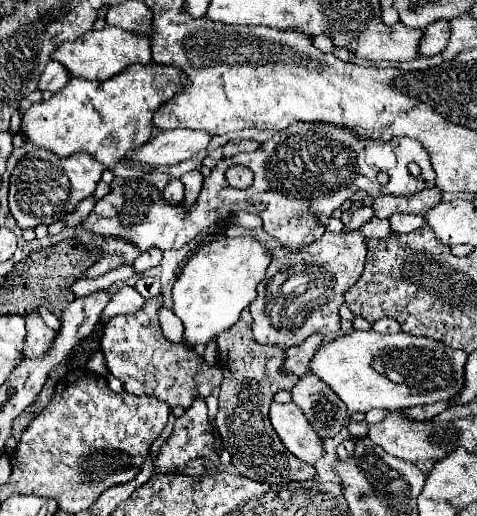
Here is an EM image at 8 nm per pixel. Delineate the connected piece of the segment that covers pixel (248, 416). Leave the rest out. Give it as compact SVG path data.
M245 308L241 312L239 322L227 330L225 334L217 336L219 346L219 370L223 372L225 380L219 392L219 412L217 412L217 430L223 438L225 450L231 454L233 466L251 480L267 482L267 484L283 484L293 480L309 480L313 478L315 470L311 464L301 462L285 446L281 444L279 436L275 434L269 422L269 404L273 402L275 392L291 390L297 384L297 376L285 372L285 348L283 346L269 346L259 344L251 332L251 312Z

